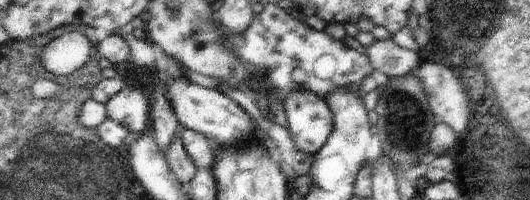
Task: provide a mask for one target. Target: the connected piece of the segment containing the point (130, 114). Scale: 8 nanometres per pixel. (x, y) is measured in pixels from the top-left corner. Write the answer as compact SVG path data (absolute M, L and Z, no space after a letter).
M124 86L106 104L106 116L116 120L130 132L150 130L150 110L152 104L144 96L144 92L134 86Z

